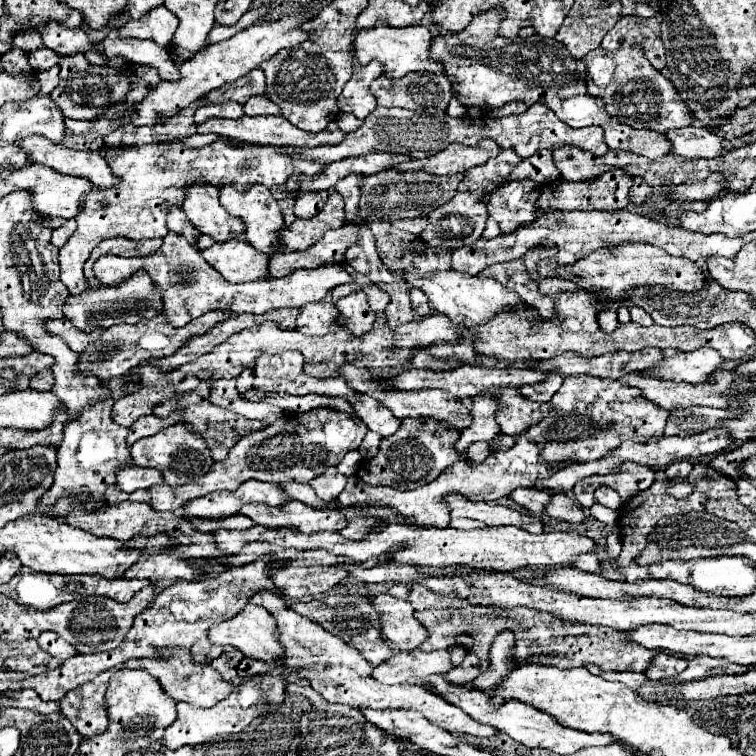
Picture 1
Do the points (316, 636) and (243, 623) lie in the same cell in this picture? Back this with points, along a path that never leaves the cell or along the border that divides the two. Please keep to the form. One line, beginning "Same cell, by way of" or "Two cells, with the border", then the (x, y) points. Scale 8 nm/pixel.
Two cells, with the border (248, 603), (263, 606), (277, 620), (278, 630), (280, 633), (280, 640), (282, 646), (285, 648), (286, 668)

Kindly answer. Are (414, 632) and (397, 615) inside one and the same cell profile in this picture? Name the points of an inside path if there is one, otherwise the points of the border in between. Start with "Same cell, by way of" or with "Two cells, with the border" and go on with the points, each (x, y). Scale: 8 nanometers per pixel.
Same cell, by way of (404, 627)

